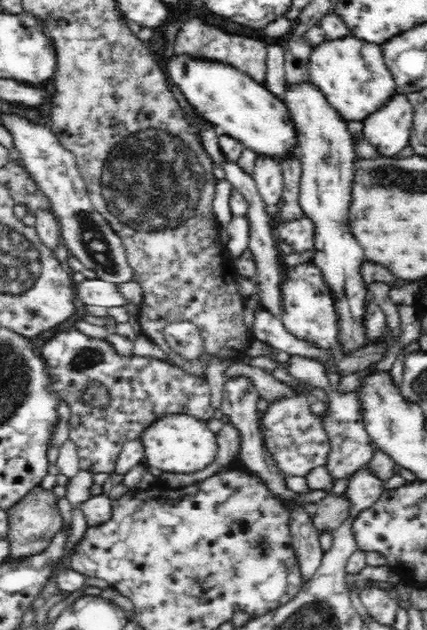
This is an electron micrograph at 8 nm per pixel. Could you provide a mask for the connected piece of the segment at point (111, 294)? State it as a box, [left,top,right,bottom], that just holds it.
[75,278,127,308]

